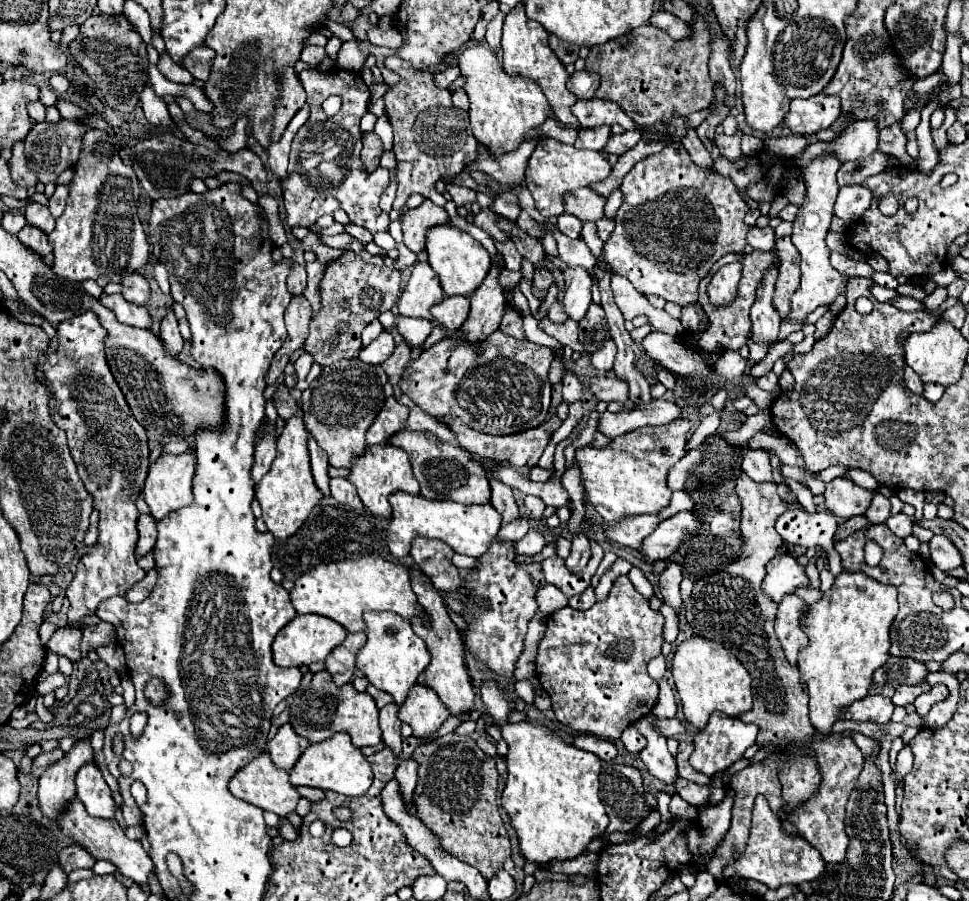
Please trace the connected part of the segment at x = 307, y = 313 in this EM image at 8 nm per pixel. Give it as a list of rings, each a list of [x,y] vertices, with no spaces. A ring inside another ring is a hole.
[[[292,297],[288,309],[286,309],[286,329],[288,329],[288,339],[286,343],[278,349],[278,353],[274,355],[274,361],[270,365],[270,371],[266,375],[266,383],[274,385],[276,379],[284,373],[284,367],[290,361],[290,355],[296,349],[304,347],[306,341],[306,333],[308,333],[308,325],[310,325],[310,317],[312,317],[312,309],[310,303],[306,301],[306,297]]]

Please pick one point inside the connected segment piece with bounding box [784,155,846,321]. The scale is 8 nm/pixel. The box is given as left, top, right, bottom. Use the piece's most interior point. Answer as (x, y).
(820, 284)

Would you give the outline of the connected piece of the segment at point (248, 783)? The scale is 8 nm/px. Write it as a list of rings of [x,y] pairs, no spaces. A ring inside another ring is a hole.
[[[262,753],[258,755],[254,761],[250,761],[244,769],[240,769],[234,779],[230,781],[230,791],[242,799],[248,801],[256,807],[262,807],[264,811],[272,811],[276,815],[280,815],[282,819],[286,819],[290,813],[296,811],[296,805],[300,801],[300,793],[290,785],[288,781],[288,773],[278,769],[276,765],[272,765],[270,761],[270,753]]]

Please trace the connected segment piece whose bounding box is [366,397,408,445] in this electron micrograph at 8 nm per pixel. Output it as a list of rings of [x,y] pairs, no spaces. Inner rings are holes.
[[[388,397],[384,409],[378,413],[376,421],[366,431],[366,443],[368,445],[386,443],[394,433],[406,429],[406,419],[408,419],[408,407],[400,405],[394,397]]]

